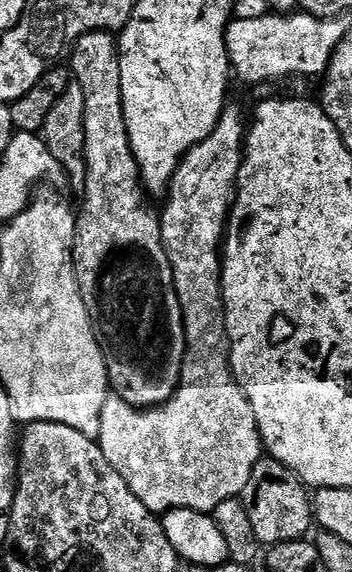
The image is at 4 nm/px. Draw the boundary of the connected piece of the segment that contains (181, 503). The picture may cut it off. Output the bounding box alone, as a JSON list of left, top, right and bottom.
[99,103,263,515]

